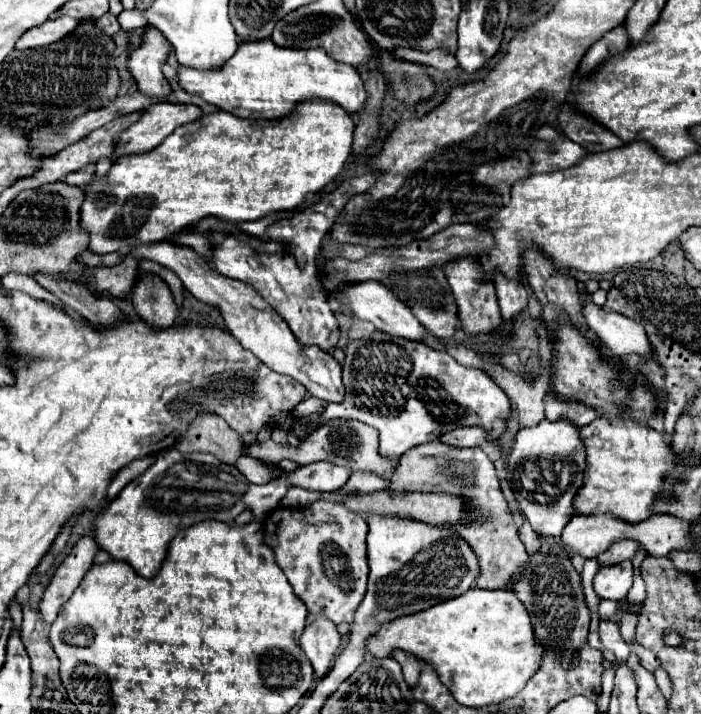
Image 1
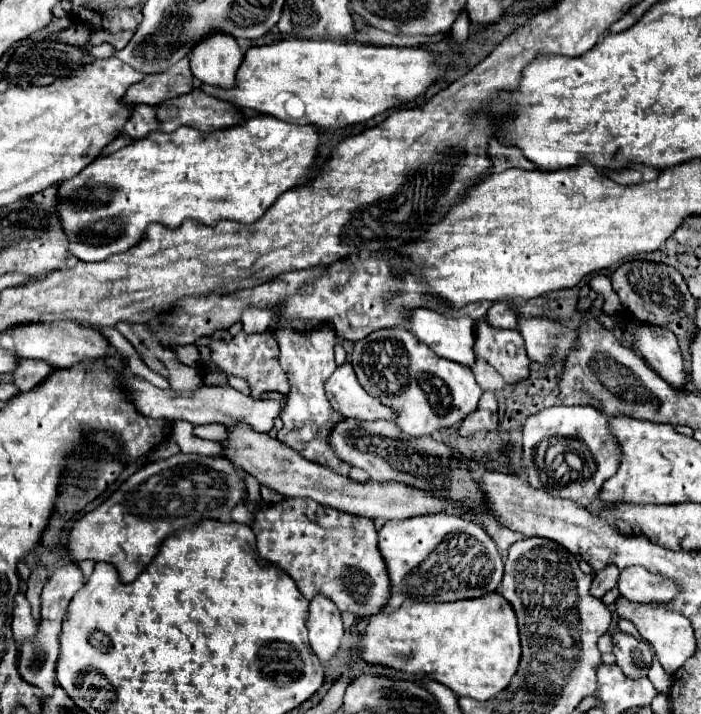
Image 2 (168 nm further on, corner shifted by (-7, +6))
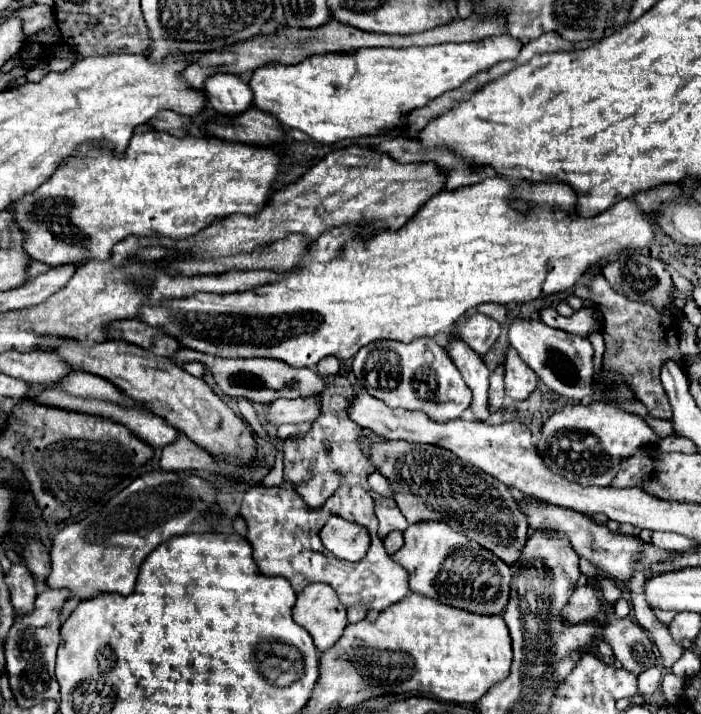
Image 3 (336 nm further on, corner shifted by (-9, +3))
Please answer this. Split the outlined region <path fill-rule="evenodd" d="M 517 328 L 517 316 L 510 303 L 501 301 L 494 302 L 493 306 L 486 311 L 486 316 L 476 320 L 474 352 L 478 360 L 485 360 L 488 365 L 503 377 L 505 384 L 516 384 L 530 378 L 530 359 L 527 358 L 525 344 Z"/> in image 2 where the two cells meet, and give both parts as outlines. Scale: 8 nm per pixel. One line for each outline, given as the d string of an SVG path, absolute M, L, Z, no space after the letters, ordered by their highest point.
M501 301L494 302L493 306L486 311L486 322L498 330L516 330L517 316L510 303Z
M486 316L476 320L474 352L478 360L494 367L505 384L530 378L530 359L517 330L498 330L486 322Z

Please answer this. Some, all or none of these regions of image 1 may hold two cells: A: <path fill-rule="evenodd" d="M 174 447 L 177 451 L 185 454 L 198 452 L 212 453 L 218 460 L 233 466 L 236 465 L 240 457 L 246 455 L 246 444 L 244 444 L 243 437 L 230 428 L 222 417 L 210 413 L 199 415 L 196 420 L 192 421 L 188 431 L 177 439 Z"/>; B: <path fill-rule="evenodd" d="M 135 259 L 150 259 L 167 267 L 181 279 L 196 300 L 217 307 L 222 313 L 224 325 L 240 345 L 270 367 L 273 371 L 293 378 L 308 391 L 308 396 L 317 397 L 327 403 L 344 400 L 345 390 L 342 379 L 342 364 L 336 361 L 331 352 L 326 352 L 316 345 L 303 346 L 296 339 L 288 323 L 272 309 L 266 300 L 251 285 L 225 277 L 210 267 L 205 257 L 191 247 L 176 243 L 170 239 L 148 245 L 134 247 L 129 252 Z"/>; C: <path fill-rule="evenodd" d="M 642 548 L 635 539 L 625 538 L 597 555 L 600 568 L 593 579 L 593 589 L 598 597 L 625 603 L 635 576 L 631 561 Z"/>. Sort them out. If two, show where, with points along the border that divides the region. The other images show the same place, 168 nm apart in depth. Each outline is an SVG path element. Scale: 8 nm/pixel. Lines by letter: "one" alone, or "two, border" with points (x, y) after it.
A: one
B: one
C: two, border (630, 562), (626, 559), (610, 565), (600, 566)

